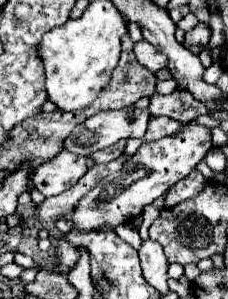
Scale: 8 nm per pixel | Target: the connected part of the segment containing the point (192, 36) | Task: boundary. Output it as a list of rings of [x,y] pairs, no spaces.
[[[199,22],[193,30],[189,30],[189,32],[185,34],[185,44],[199,44],[199,46],[207,46],[209,38],[211,38],[211,28],[209,28],[209,24]]]

